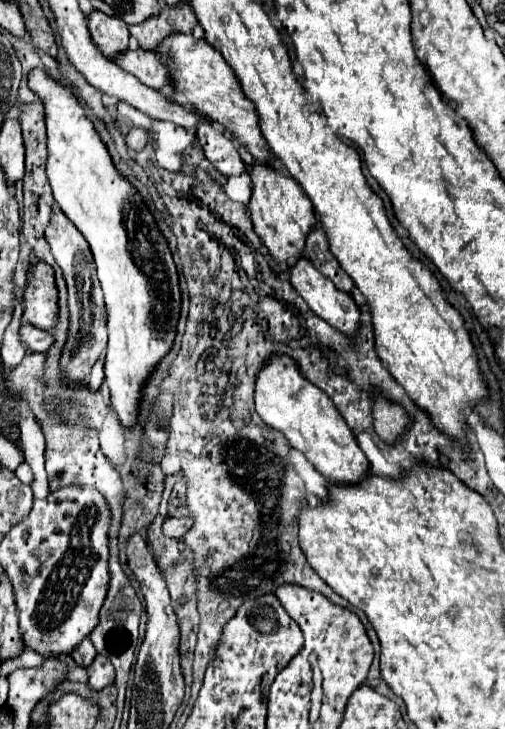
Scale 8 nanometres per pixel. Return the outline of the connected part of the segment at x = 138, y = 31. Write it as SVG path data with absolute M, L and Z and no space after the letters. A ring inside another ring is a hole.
M179 2L175 6L161 6L161 12L153 18L147 18L141 24L129 26L131 36L139 42L139 46L145 46L145 50L153 50L155 46L171 32L181 30L183 34L191 34L197 26L197 18L193 14L193 8L189 2Z

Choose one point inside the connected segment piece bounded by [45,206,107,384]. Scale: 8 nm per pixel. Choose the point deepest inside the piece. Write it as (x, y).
(86, 339)

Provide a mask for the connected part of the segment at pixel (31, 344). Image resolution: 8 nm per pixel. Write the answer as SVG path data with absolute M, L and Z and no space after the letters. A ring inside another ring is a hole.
M31 324L19 328L19 338L31 352L45 352L53 342L53 338L45 330L39 330Z

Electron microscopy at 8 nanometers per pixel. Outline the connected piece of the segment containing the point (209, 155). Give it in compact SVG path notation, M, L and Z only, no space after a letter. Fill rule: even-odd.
M199 126L197 140L205 152L205 158L223 176L239 176L245 172L245 162L241 160L231 138L221 128L215 130L215 126Z

